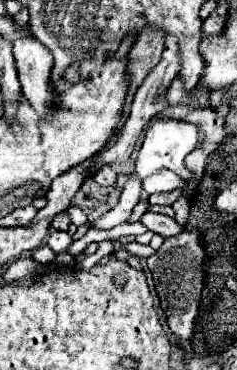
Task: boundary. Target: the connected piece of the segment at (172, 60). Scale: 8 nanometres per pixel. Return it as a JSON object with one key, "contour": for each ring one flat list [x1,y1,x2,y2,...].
{"contour":[[171,34,171,36,167,36,167,42,165,42,165,50,163,50,161,62,147,74,145,82,139,86,139,90,137,90,137,94,135,94,135,98,133,98,131,116,129,116,129,120,127,120,125,126,123,126,123,132,121,132,119,142,117,142,111,150,107,150,107,152,103,152,103,154,99,154,99,156,95,158,95,164,91,166,89,176,95,174,95,170,99,170,103,164,113,164,113,162,119,164,119,162,125,162,125,160,131,156,131,152,133,152,133,148,135,148,135,142,137,142,139,134,143,132,143,128,147,126,147,122,149,122,153,116,157,116,159,112,165,110,163,92,165,92,165,88,171,84,171,80,177,76,179,66,181,66,181,58,179,58,179,42,177,42,177,38]]}

